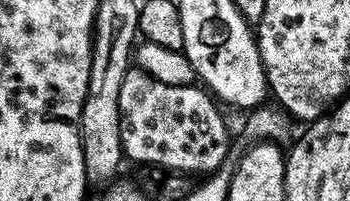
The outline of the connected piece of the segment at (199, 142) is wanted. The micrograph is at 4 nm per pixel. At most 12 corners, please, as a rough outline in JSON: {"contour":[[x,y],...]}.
{"contour":[[130,67],[125,159],[217,172],[230,132],[205,87]]}

